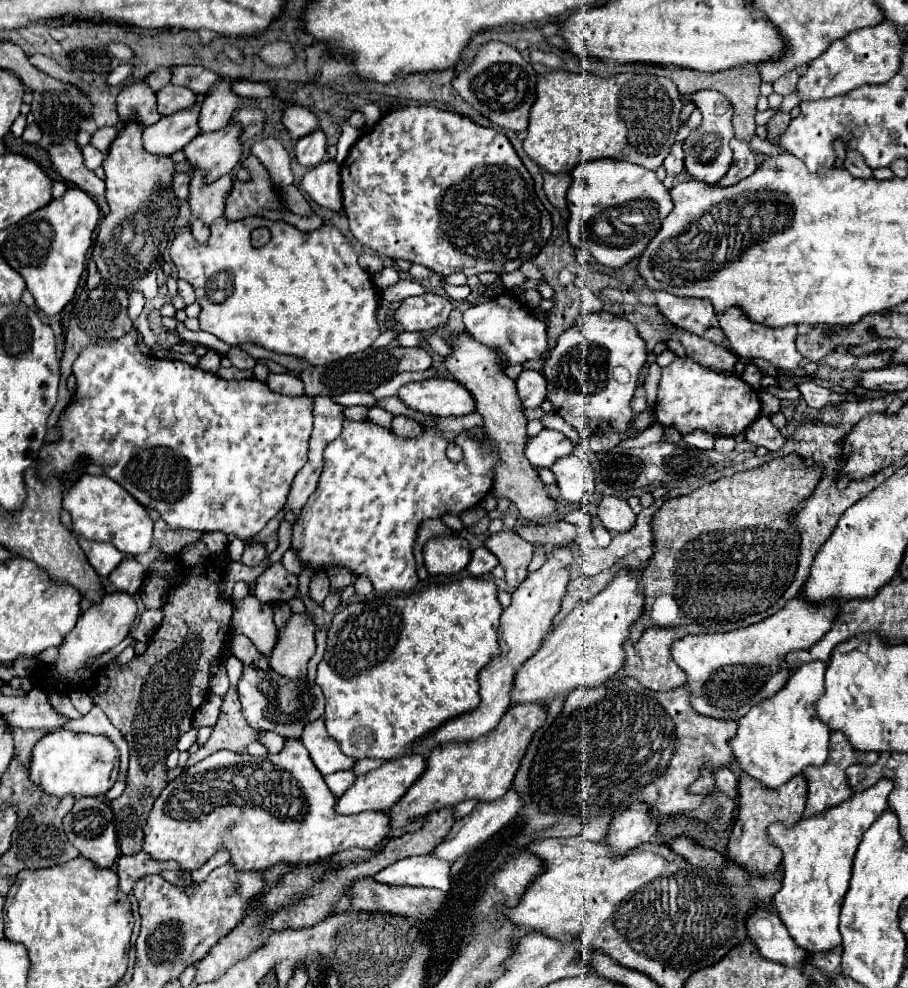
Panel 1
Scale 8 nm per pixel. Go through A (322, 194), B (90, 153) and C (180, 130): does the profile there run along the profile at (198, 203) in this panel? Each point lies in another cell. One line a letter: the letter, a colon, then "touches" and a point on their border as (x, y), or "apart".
A: apart
B: apart
C: apart

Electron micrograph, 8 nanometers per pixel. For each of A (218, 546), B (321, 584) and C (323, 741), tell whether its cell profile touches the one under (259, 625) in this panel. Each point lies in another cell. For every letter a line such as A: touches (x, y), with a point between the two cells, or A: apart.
A: apart
B: apart
C: apart

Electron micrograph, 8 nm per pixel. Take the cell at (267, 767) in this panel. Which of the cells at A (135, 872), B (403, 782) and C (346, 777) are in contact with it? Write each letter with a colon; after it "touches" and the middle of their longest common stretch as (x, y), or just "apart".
A: touches (161, 860)
B: touches (354, 813)
C: touches (328, 789)

